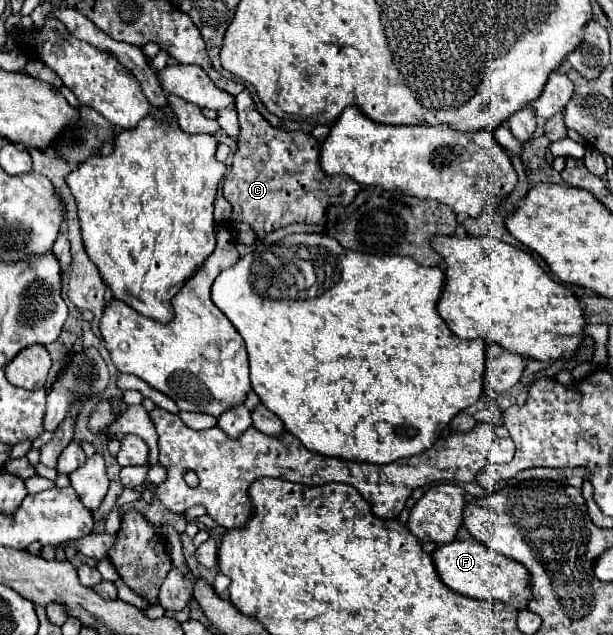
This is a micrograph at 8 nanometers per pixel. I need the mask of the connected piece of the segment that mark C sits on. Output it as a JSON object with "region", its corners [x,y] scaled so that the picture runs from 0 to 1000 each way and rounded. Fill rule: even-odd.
{"region":[[[406,143],[383,153],[383,175],[393,203],[377,269],[364,285],[364,307],[380,326],[377,342],[409,354],[419,376],[432,376],[436,367],[478,351],[527,354],[540,323],[569,323],[582,310],[586,288],[527,272],[520,263],[524,225],[511,213],[442,200],[416,172]]]}

